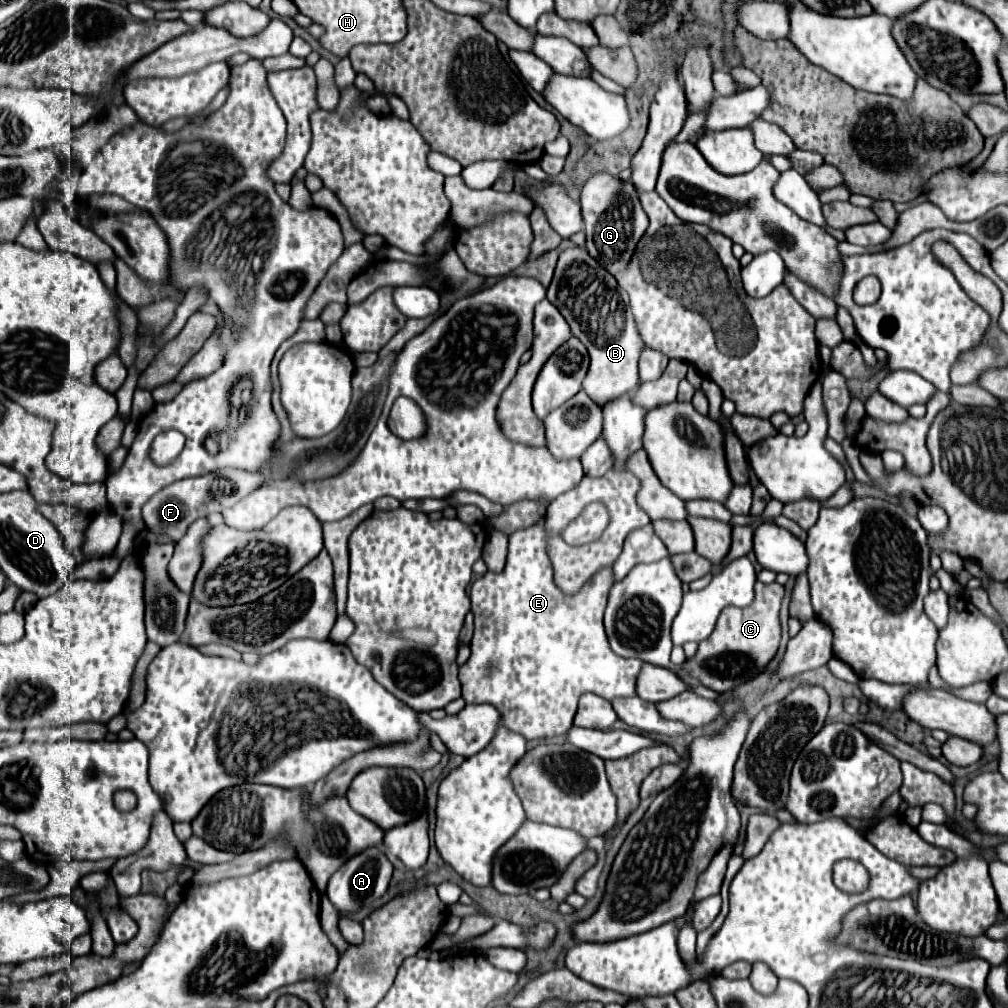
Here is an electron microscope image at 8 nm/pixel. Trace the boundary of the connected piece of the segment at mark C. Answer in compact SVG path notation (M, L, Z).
M755 584L755 602L747 608L725 608L719 614L717 626L713 634L699 644L699 652L695 658L687 660L683 668L703 686L715 692L729 692L739 684L745 684L759 676L767 664L777 654L781 642L781 624L779 624L779 608L783 602L783 586L773 584Z

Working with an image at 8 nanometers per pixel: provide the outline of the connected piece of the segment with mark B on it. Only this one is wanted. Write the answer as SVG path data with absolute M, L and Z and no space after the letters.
M565 248L559 254L553 280L547 288L547 300L565 316L567 324L589 350L591 366L583 382L583 390L597 402L605 404L625 392L633 392L639 382L639 356L645 342L635 326L629 310L629 294L585 248Z

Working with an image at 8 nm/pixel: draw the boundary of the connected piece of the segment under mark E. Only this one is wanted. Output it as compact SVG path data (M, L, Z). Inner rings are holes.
M543 520L527 530L509 536L509 554L503 574L487 572L471 586L471 610L475 614L475 634L471 640L471 656L459 668L463 698L467 704L493 704L501 714L505 728L533 738L563 736L573 726L577 702L581 694L593 692L605 700L637 696L637 674L643 662L637 658L617 656L607 642L603 628L603 612L609 588L613 586L611 568L599 570L591 584L587 582L575 596L565 596L553 582L553 568L545 552Z

